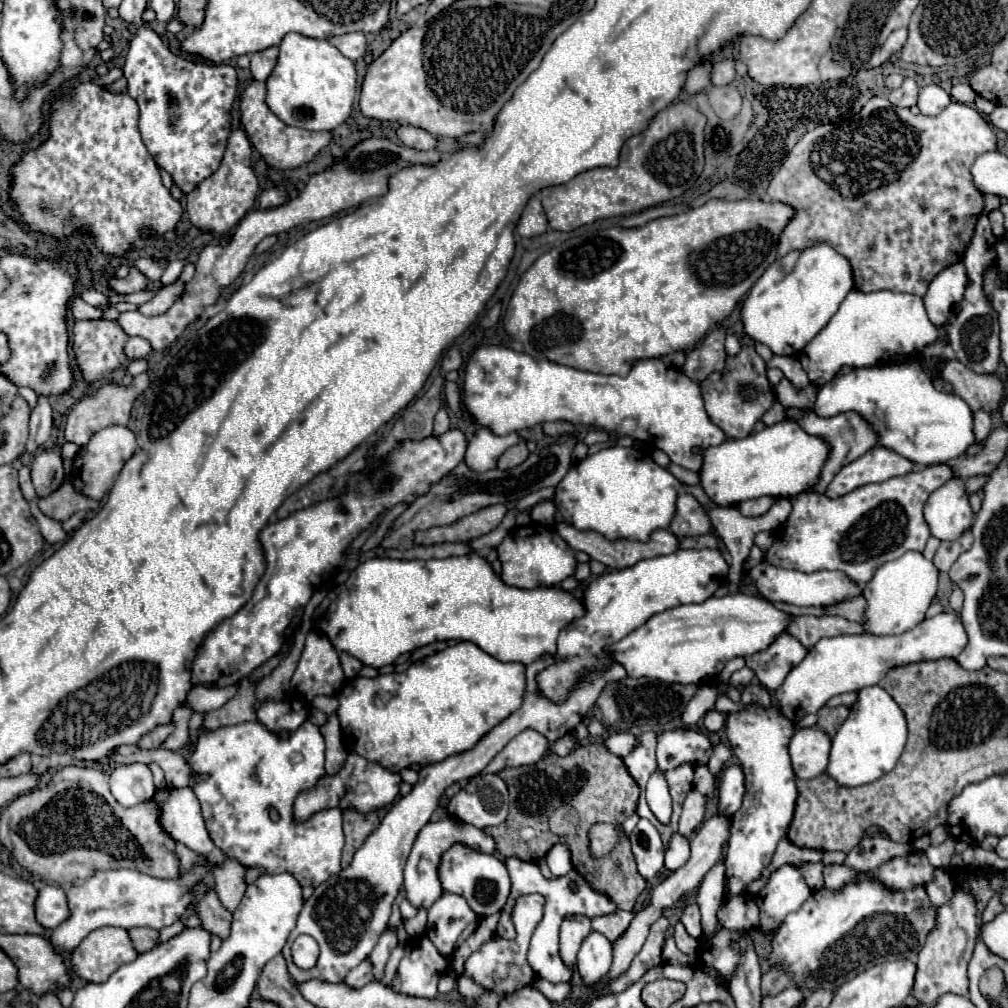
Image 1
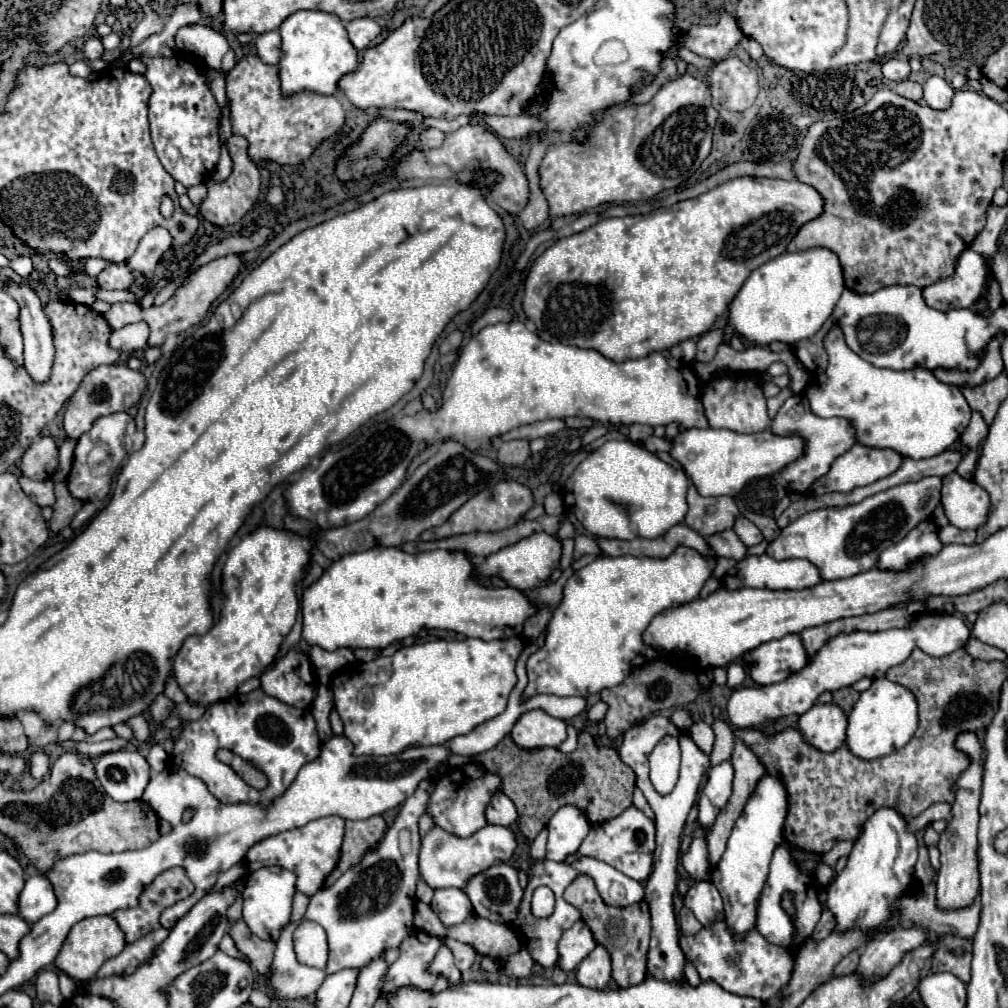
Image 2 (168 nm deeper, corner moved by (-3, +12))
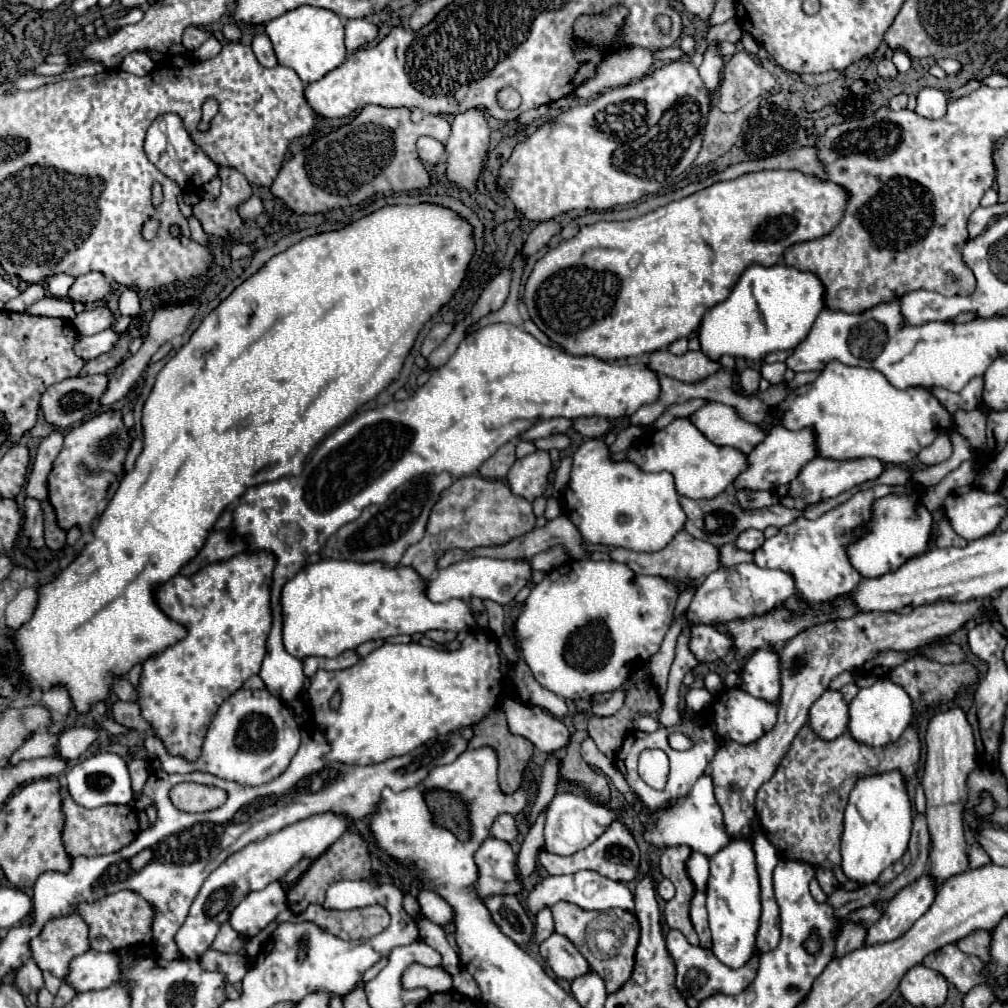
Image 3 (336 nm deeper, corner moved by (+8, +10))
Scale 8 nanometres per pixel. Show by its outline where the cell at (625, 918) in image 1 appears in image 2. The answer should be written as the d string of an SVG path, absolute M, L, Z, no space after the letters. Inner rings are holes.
M581 874L566 888L564 898L574 904L580 912L586 924L590 926L594 940L598 944L604 944L608 952L612 954L612 978L618 986L632 986L644 980L646 968L648 968L648 942L650 942L650 908L646 900L640 900L636 904L624 906L624 908L612 908L602 902L600 894L596 892L593 880L586 874Z

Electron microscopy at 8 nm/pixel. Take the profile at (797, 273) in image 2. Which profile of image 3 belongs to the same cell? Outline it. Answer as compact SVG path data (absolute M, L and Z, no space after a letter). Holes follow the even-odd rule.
M775 264L775 266L749 266L745 274L741 274L739 282L735 284L731 296L717 306L713 306L705 318L701 320L699 328L699 342L701 352L713 360L719 360L721 356L733 356L733 358L747 358L747 360L763 360L769 352L777 350L793 350L799 342L803 342L817 318L817 314L823 310L823 292L821 280L811 272L801 272L797 268Z

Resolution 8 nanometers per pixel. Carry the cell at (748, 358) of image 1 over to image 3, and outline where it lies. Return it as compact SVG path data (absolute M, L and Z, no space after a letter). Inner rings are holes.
M709 402L701 406L697 412L689 416L689 420L713 444L731 446L741 450L743 454L749 454L765 438L761 426L747 424L731 406L719 402Z

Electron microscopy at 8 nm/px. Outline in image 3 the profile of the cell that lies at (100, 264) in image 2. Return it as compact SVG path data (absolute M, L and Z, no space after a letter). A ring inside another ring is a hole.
M63 274L59 278L49 278L47 282L47 292L55 298L65 298L67 296L67 290L72 286L75 278L65 278Z

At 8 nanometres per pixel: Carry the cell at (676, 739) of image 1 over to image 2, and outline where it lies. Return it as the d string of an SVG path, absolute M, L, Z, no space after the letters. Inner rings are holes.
M664 736L658 746L652 750L650 760L650 780L656 792L666 796L670 786L678 780L680 766L680 740L676 736Z

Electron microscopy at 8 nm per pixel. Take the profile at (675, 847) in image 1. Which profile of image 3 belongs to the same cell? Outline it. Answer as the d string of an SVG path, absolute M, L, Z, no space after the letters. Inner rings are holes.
M693 852L689 862L687 862L687 872L689 872L689 878L693 880L695 888L699 892L705 892L707 890L707 878L709 878L709 860L703 854Z

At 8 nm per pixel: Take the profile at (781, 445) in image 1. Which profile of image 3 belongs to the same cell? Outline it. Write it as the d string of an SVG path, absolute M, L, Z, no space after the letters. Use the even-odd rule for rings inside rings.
M677 418L663 430L643 436L637 444L627 448L627 460L637 464L643 472L671 472L677 492L695 500L715 498L725 492L747 466L745 454L729 446L715 446L689 422L689 418Z

